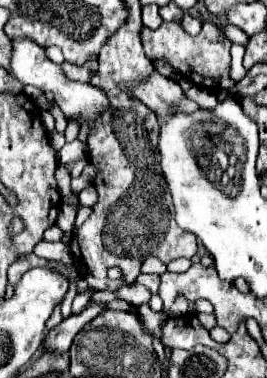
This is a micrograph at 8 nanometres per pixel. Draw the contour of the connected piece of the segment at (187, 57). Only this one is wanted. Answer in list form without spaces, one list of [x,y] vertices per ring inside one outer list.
[[[162,22],[158,30],[144,28],[142,30],[142,46],[148,58],[160,58],[168,62],[172,68],[176,68],[184,78],[188,78],[192,84],[202,88],[228,88],[234,82],[228,78],[230,70],[230,40],[224,38],[222,30],[216,24],[204,22],[202,32],[198,36],[186,34],[180,24]]]

